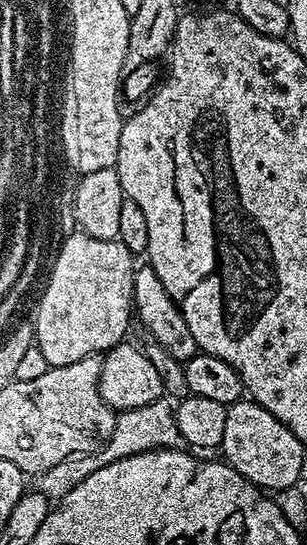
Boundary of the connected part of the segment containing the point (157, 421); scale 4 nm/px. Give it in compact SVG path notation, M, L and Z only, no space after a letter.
M164 397L155 400L151 404L143 404L143 408L131 408L122 410L117 414L117 426L113 429L113 435L97 449L93 454L76 454L67 460L59 460L47 472L36 475L36 493L50 500L60 500L75 488L75 484L83 484L91 472L111 464L115 460L123 460L127 456L135 456L144 450L176 450L182 445L179 424L175 424L173 415L175 406L172 401Z

